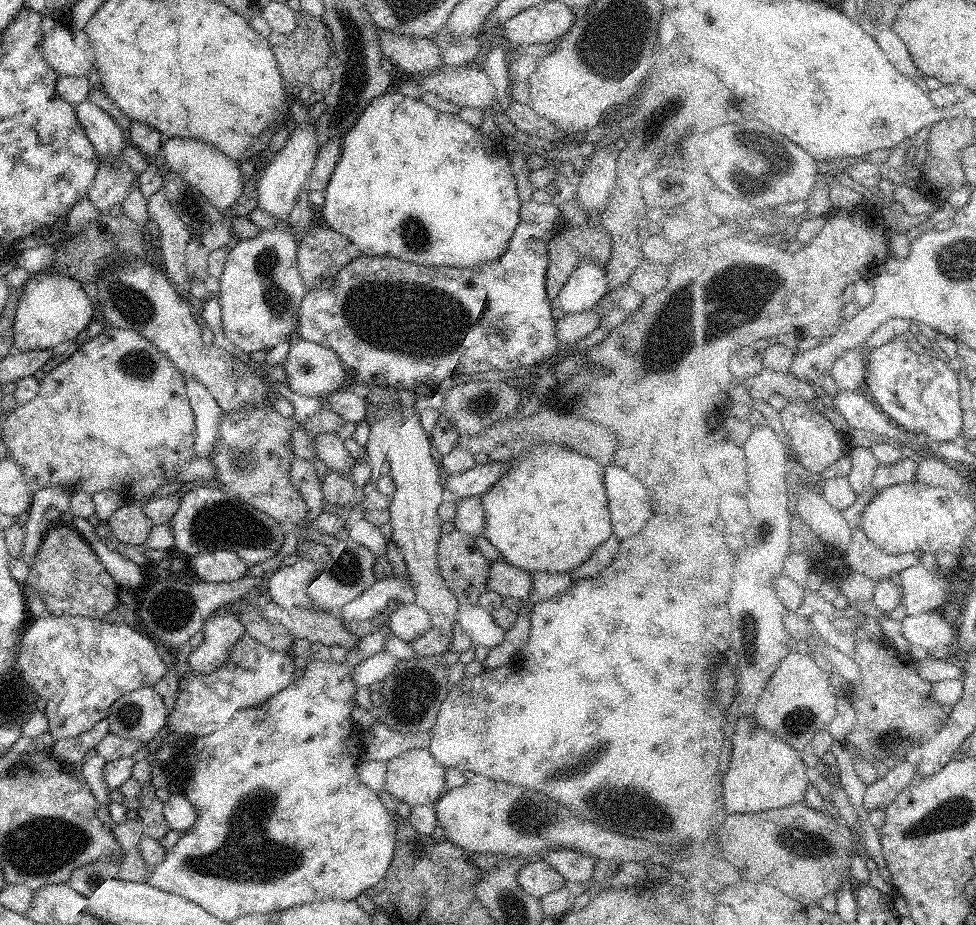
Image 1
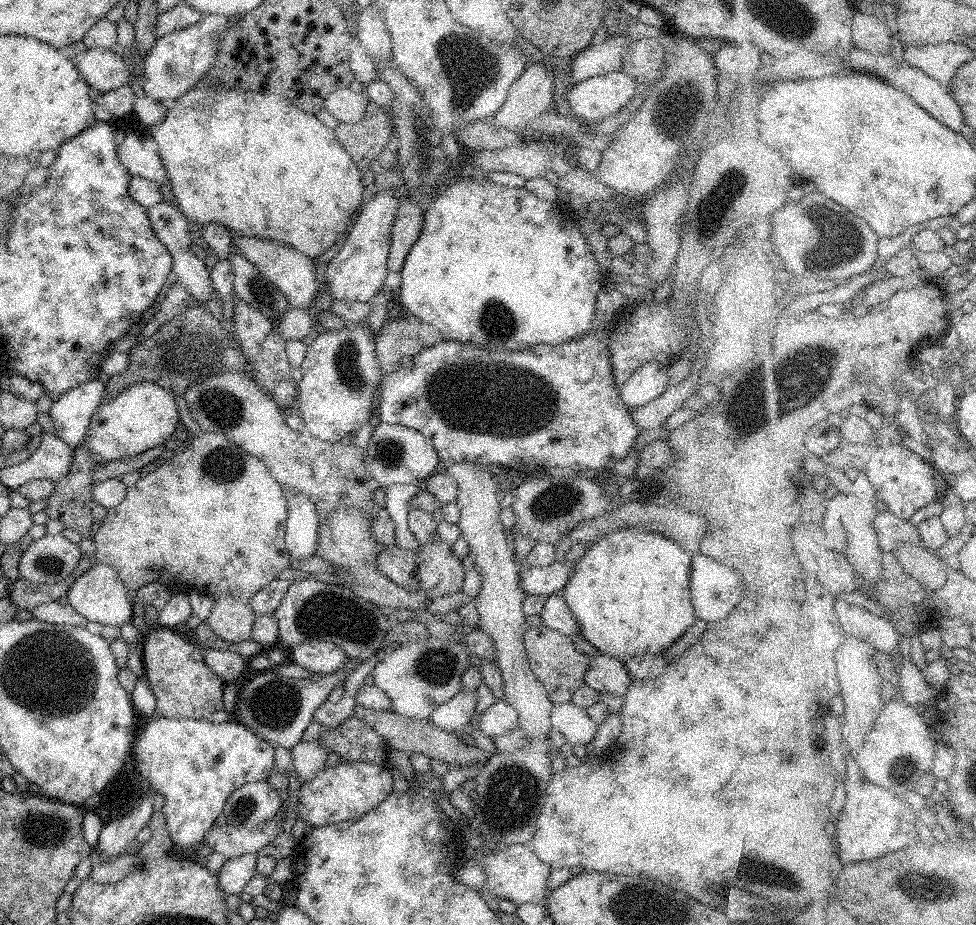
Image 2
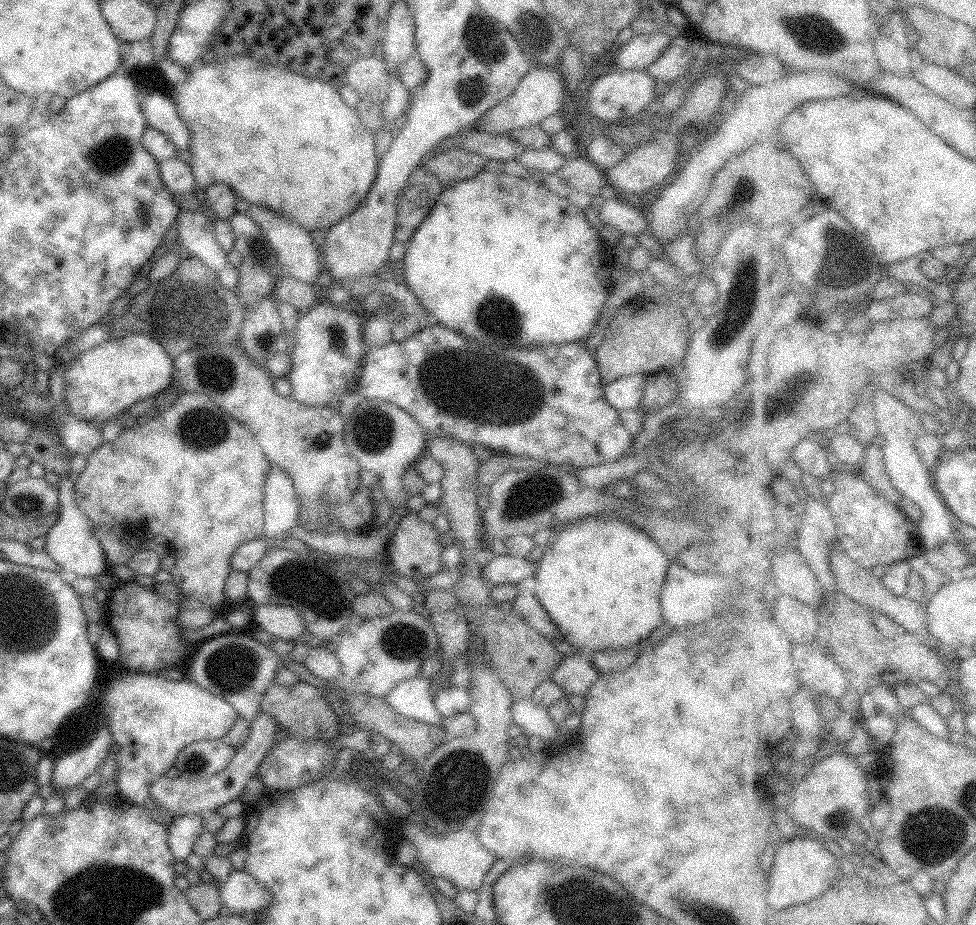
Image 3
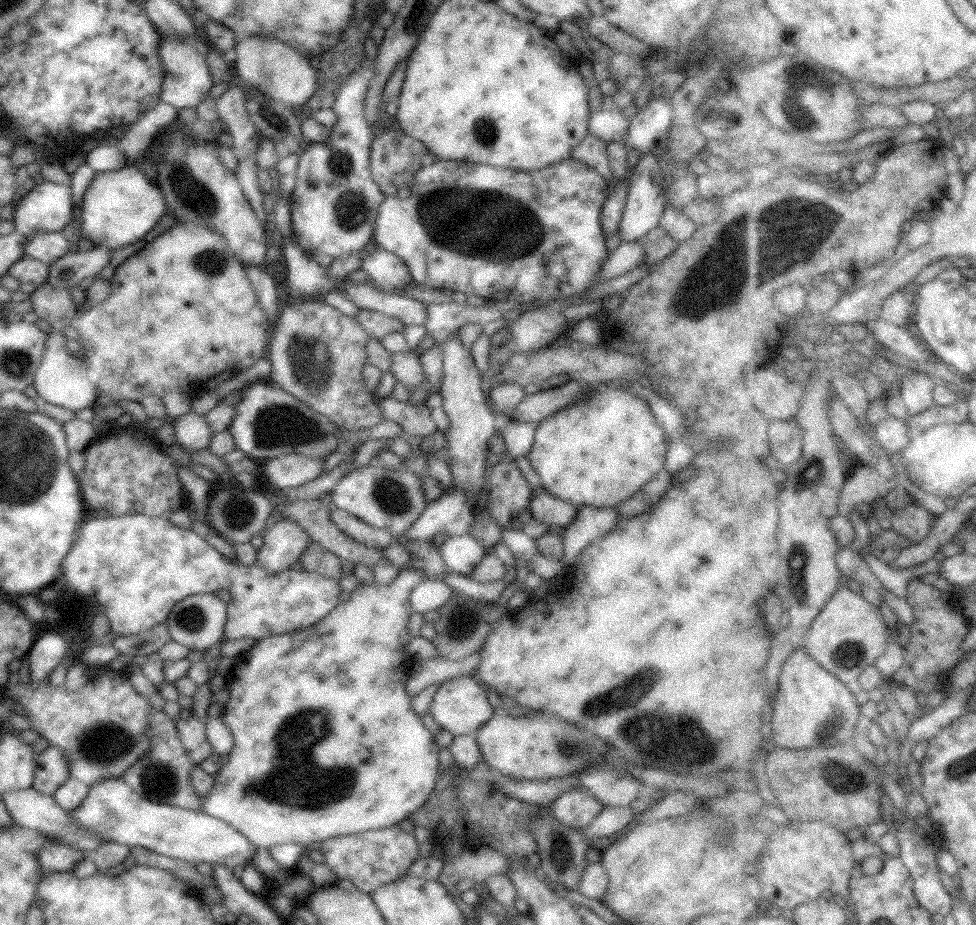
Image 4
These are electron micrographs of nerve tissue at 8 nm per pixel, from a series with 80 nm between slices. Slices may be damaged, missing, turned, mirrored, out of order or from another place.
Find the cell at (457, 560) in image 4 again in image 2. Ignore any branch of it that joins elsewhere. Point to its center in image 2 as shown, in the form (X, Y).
(501, 719)

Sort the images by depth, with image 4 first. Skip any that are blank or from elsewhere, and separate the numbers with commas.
4, 1, 2, 3

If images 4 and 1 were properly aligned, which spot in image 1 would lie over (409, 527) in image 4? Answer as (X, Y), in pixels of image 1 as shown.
(360, 601)

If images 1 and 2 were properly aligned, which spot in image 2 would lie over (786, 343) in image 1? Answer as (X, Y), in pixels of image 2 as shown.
(860, 417)

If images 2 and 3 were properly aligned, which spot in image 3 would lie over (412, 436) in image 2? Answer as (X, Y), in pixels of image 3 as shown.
(399, 414)

